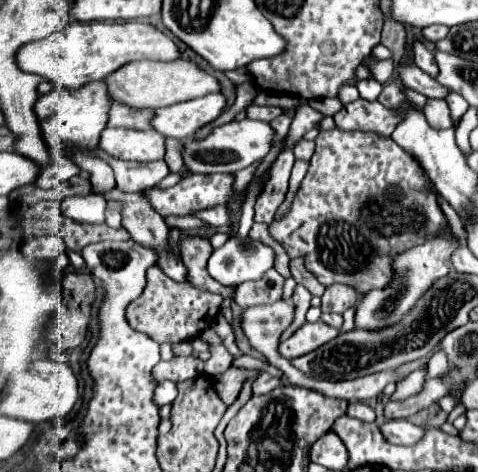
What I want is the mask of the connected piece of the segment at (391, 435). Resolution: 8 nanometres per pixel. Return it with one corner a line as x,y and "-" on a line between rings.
408,419
386,421
382,427
382,435
392,445
416,445
424,437
424,427
410,423

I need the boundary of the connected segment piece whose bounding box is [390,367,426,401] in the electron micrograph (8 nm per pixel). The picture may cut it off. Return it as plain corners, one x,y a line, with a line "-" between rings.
416,369
414,373
410,373
402,383
398,383
396,391
392,393
392,401
404,401
412,395
416,395
422,387
424,387
424,379
426,379
426,369

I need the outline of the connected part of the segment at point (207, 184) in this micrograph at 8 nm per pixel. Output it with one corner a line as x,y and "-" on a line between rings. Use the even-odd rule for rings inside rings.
188,175
178,185
160,191
150,189
148,199
152,201
152,207
162,215
190,215
194,211
228,203
236,197
232,189
234,177
232,175

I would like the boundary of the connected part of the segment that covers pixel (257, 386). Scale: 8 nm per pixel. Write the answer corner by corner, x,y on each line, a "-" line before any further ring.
260,371
258,379
254,381
254,395
266,395
266,393
270,393
272,389
276,389
280,383
282,383
280,379
268,375
266,371

